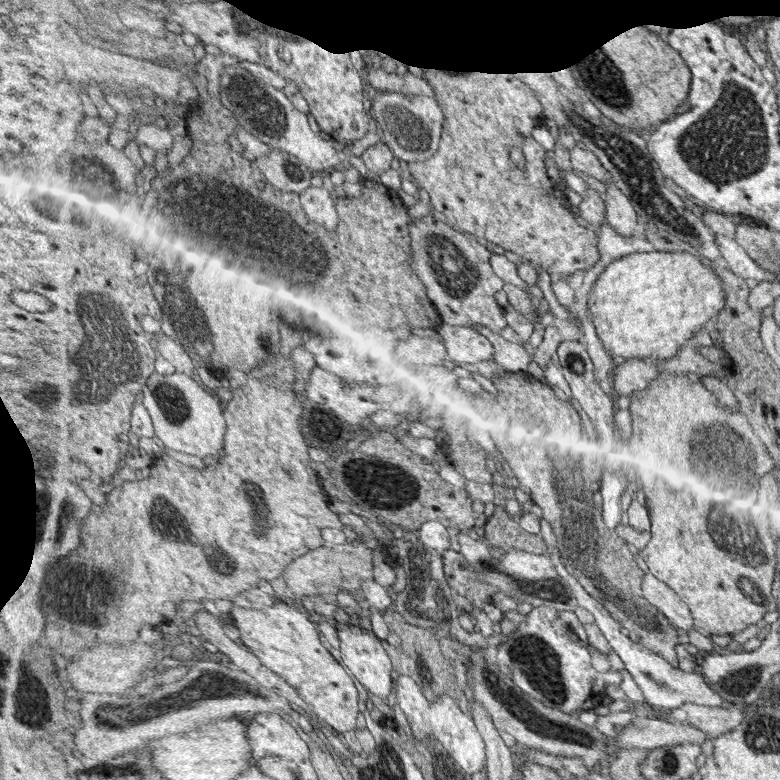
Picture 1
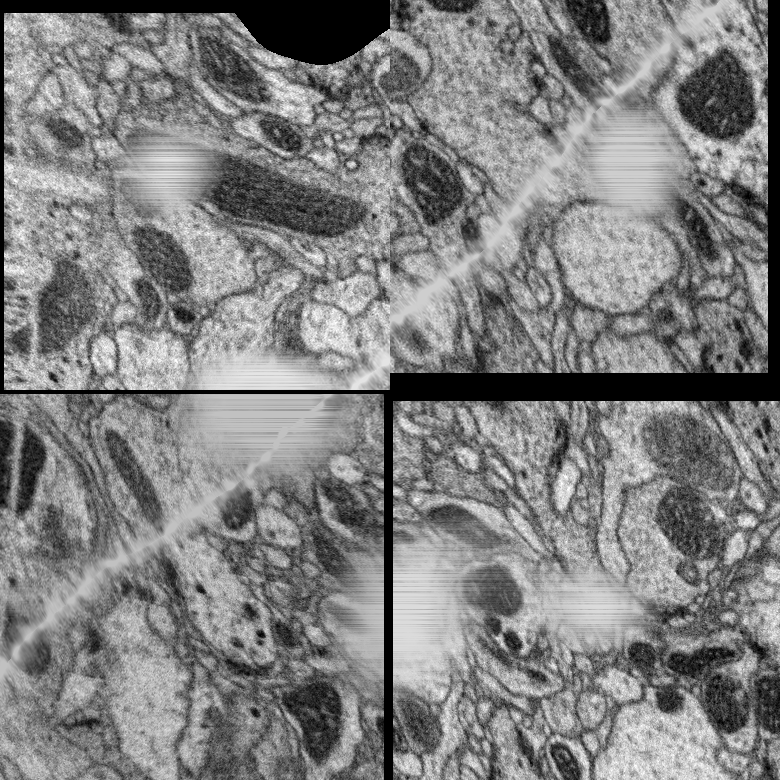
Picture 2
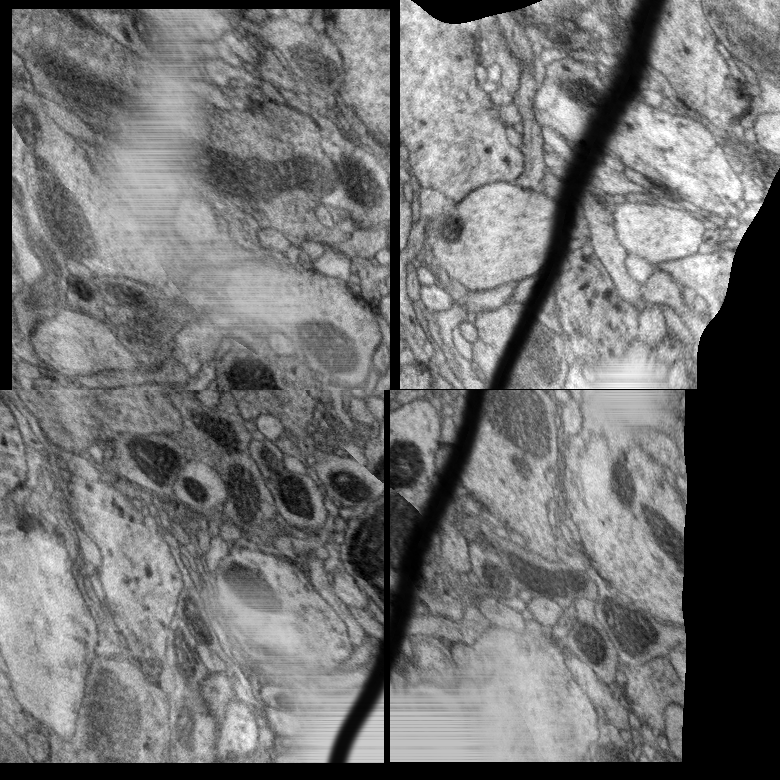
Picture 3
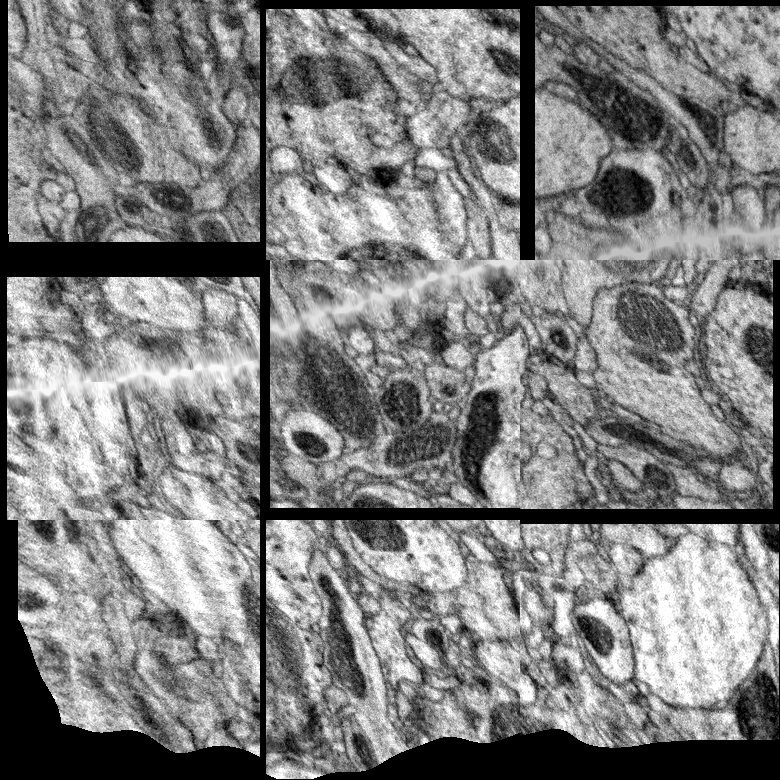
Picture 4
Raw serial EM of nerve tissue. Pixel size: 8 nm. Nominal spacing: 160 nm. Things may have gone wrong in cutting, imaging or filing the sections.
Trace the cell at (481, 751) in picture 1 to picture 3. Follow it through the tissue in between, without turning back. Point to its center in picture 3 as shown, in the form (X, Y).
(269, 598)

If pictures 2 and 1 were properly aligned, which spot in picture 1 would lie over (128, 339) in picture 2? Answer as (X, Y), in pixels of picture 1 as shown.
(153, 396)

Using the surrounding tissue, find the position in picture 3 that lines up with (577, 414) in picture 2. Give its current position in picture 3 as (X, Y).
(457, 356)

